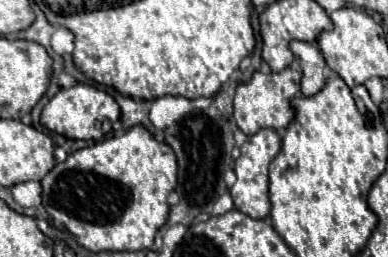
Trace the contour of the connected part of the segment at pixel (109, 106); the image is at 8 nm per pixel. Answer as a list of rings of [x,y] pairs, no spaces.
[[[77,84],[73,88],[61,88],[49,100],[49,104],[43,108],[41,124],[53,132],[65,134],[67,138],[101,140],[105,138],[105,134],[111,132],[113,122],[117,122],[119,118],[121,118],[121,108],[113,100],[113,96],[109,96],[105,90],[99,90],[91,84]]]

